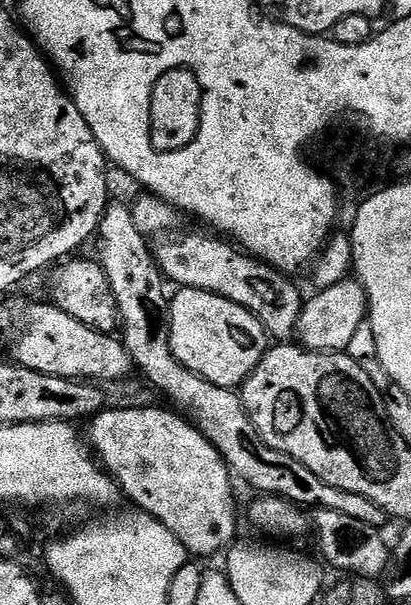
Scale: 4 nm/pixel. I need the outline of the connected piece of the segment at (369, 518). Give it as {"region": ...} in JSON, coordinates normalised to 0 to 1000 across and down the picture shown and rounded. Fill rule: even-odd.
{"region":[[[273,332],[263,339],[260,347],[251,352],[251,362],[241,365],[238,400],[236,431],[241,441],[255,450],[255,456],[265,456],[265,476],[275,476],[275,489],[294,534],[294,564],[314,582],[321,607],[336,617],[338,612],[348,617],[343,625],[355,636],[384,650],[389,645],[418,664],[409,664],[418,673],[433,674],[457,693],[479,699],[479,709],[523,736],[533,752],[552,764],[555,777],[579,795],[584,790],[586,795],[603,797],[616,808],[630,810],[620,813],[633,818],[693,823],[730,840],[757,836],[754,840],[766,843],[810,840],[810,846],[839,846],[839,853],[859,853],[859,860],[891,869],[932,873],[932,868],[946,863],[946,851],[927,840],[917,840],[917,833],[908,833],[908,826],[888,826],[888,820],[869,820],[869,813],[839,813],[830,807],[810,807],[800,800],[791,800],[791,793],[762,787],[762,780],[752,780],[752,774],[742,774],[742,767],[713,760],[713,754],[655,740],[655,734],[645,734],[635,727],[625,707],[616,707],[601,686],[601,676],[591,671],[591,660],[572,645],[550,645],[528,635],[509,635],[509,628],[499,628],[484,618],[460,615],[460,608],[450,608],[450,602],[440,602],[440,595],[431,595],[431,588],[421,588],[409,519],[411,486],[397,481],[401,461],[387,446],[387,438],[377,433],[370,408],[365,405],[358,408],[360,395],[338,382],[333,370],[324,370],[319,340],[311,336]]]}

